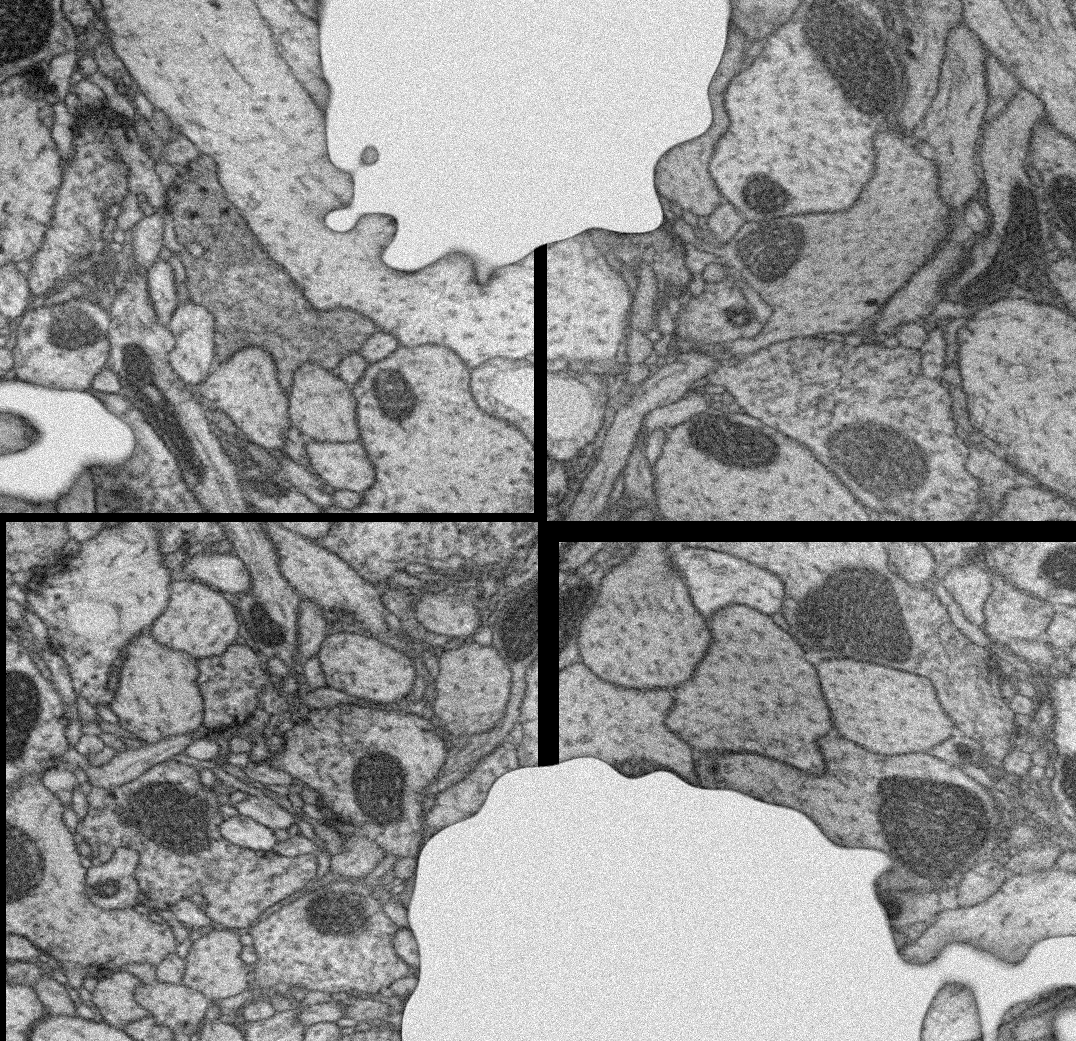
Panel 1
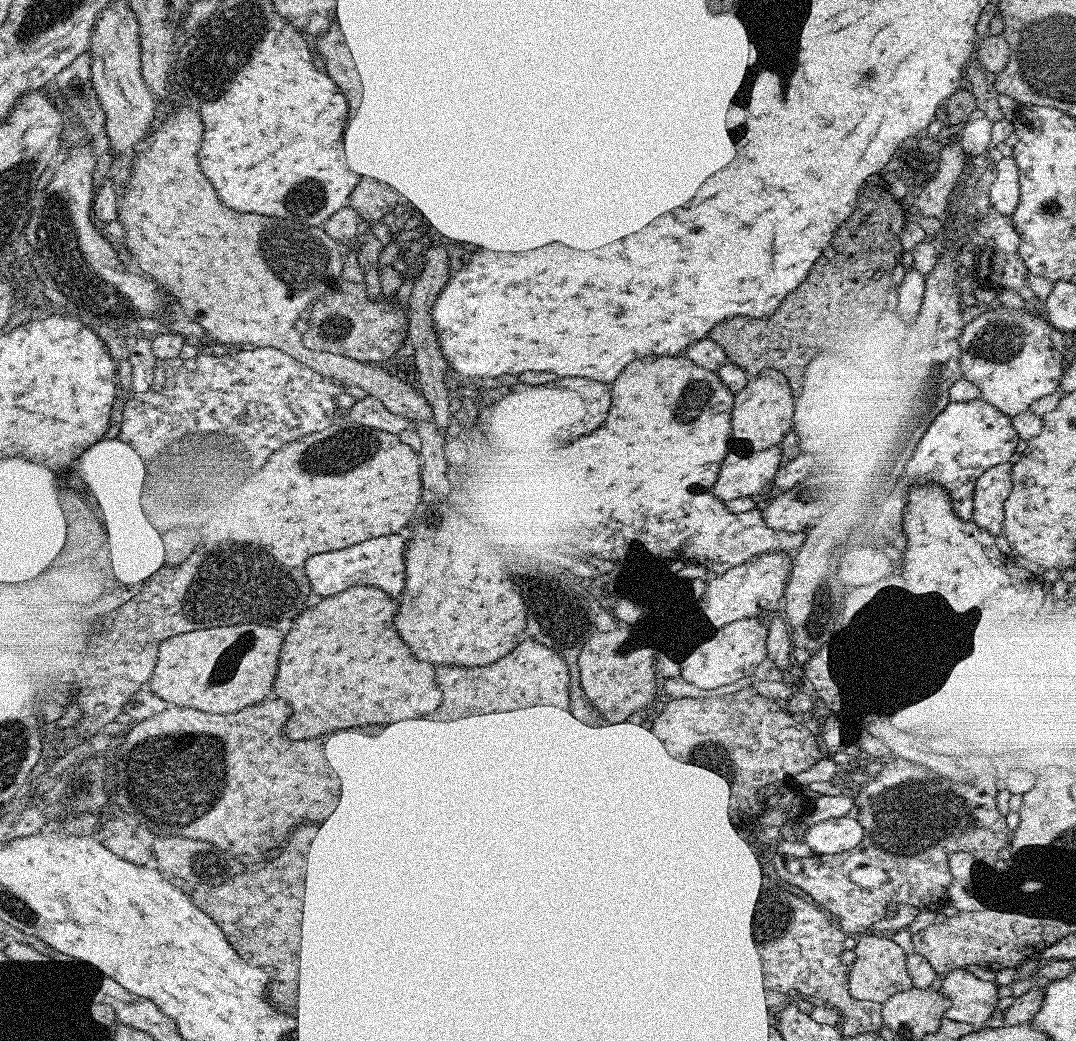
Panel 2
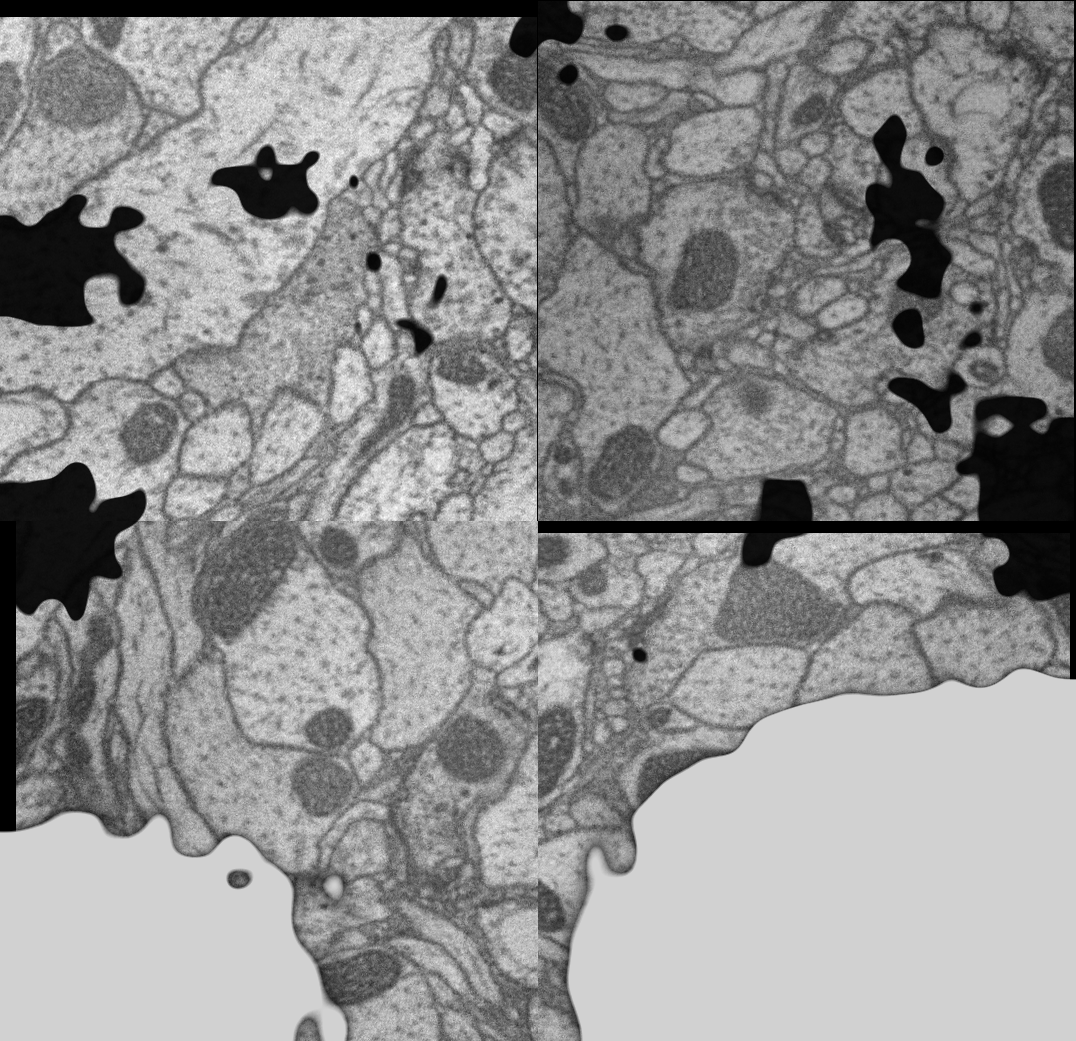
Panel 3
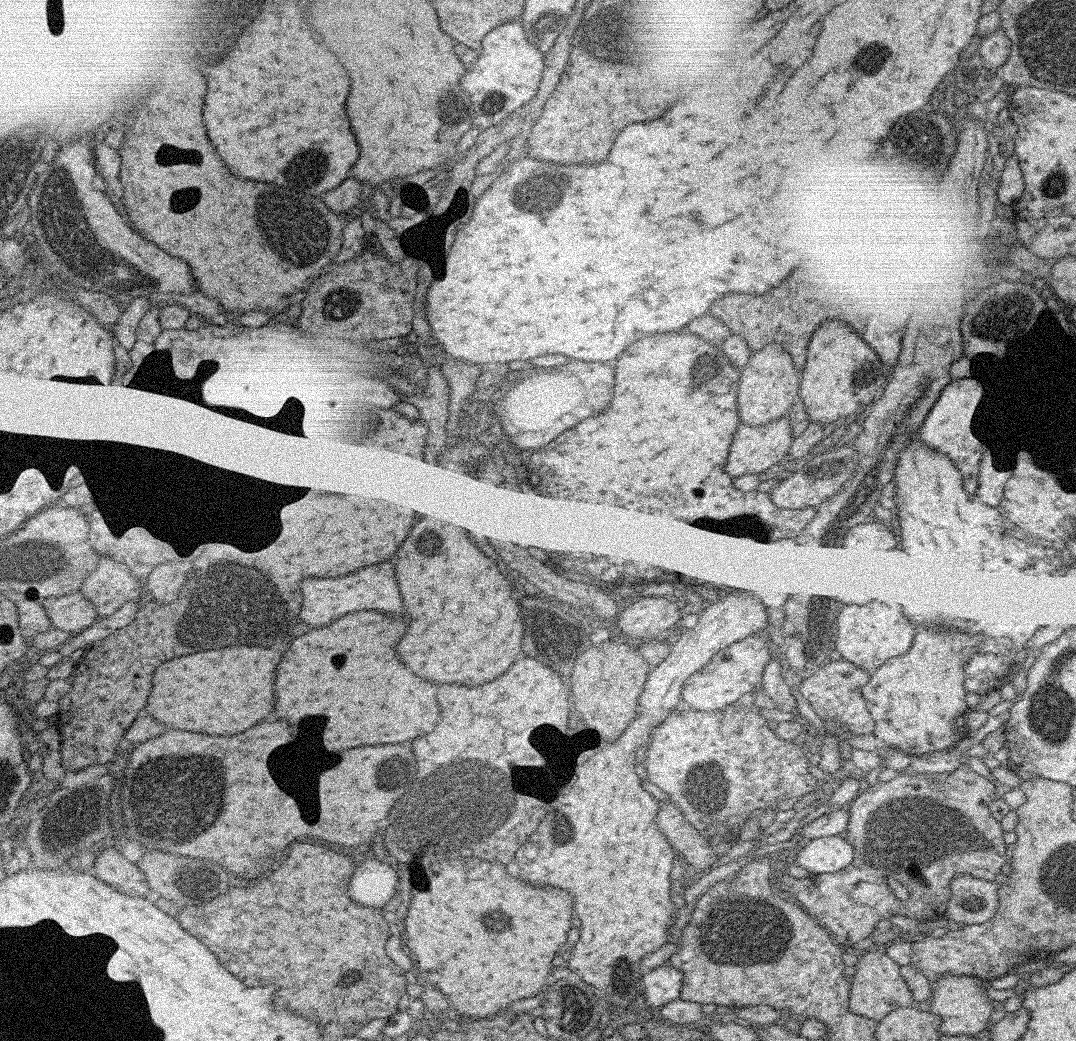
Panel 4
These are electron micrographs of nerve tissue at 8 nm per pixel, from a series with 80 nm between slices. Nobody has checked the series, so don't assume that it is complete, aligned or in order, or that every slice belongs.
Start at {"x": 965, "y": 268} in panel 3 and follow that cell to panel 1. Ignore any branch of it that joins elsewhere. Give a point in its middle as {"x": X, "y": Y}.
{"x": 128, "y": 766}

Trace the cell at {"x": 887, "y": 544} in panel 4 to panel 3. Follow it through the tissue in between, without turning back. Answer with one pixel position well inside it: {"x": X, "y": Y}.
{"x": 840, "y": 58}

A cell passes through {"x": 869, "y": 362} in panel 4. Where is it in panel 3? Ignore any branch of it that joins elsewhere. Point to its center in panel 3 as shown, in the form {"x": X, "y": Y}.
{"x": 292, "y": 422}

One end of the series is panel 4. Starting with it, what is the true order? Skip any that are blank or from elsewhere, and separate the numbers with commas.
4, 2, 1, 3

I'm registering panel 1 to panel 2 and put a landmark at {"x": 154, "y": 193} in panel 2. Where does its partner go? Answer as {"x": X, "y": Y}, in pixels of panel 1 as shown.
{"x": 926, "y": 195}

